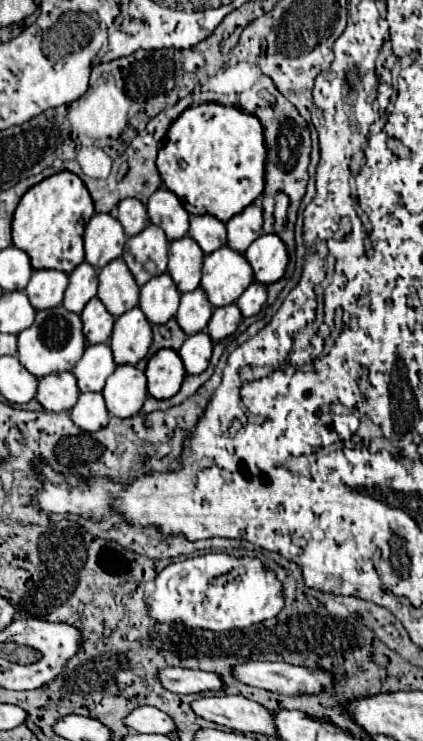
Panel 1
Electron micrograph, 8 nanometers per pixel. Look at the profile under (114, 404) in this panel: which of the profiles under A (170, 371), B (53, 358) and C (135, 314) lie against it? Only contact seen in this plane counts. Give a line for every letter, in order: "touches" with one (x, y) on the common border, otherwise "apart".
A: touches (146, 384)
B: apart
C: touches (127, 363)

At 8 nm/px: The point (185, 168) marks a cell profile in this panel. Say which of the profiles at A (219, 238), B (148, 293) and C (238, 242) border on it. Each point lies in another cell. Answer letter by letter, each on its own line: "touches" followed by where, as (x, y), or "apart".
A: touches (211, 215)
B: apart
C: touches (240, 211)

